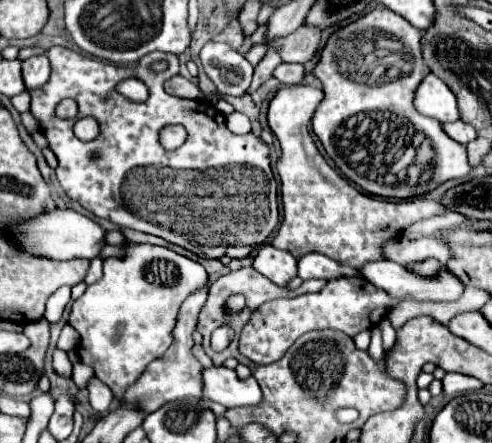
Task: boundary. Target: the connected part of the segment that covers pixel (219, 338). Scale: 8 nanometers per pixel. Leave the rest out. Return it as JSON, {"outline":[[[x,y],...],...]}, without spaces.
{"outline":[[[223,325],[223,327],[215,329],[215,333],[211,337],[211,345],[213,345],[215,351],[223,351],[231,343],[231,339],[233,339],[233,329]]]}

